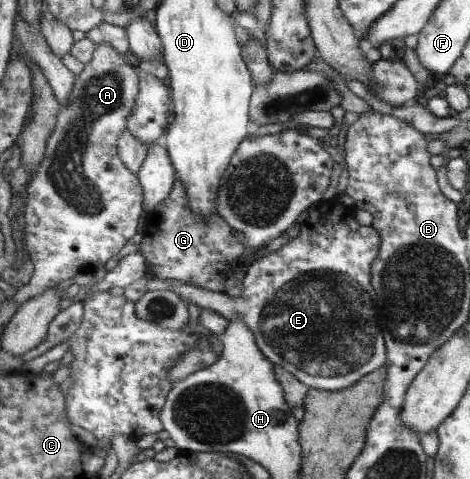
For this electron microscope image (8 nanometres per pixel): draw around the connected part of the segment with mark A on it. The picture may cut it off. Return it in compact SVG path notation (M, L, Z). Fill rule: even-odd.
M102 43L98 45L94 60L86 65L86 71L78 76L76 81L76 89L72 93L72 103L68 107L62 107L60 115L58 115L58 127L56 131L52 133L48 141L48 153L46 153L46 159L44 159L42 168L38 171L38 174L32 179L28 191L30 193L29 203L27 210L25 211L26 217L26 231L27 231L27 251L38 269L36 269L36 275L32 279L30 285L22 287L20 292L16 293L16 300L26 303L31 302L32 299L39 297L44 292L50 290L50 288L72 279L72 277L78 277L82 273L96 273L97 267L104 267L110 259L114 259L120 249L126 246L126 243L136 235L136 229L138 229L138 219L142 217L142 189L143 186L139 183L139 177L131 173L130 169L123 163L122 156L120 155L120 134L124 133L127 122L131 118L132 110L135 109L136 95L138 93L138 75L136 75L136 69L132 65L128 65L124 61L122 54L112 46L112 44Z

